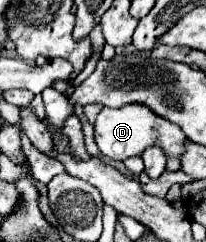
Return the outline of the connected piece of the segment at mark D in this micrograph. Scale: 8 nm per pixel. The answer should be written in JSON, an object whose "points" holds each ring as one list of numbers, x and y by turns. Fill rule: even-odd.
{"points":[[127,104,123,108,103,108,95,120,95,142,103,156,111,160,125,160,129,156,141,156,147,146,163,146,167,158,179,158,183,154,183,142,187,136,165,118,157,116,143,104]]}

